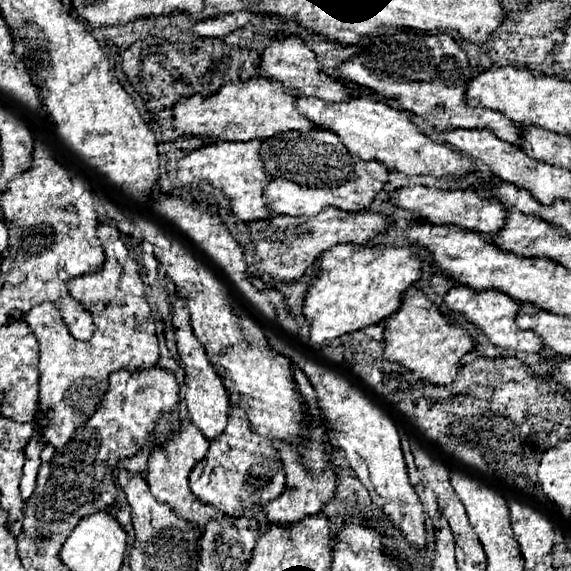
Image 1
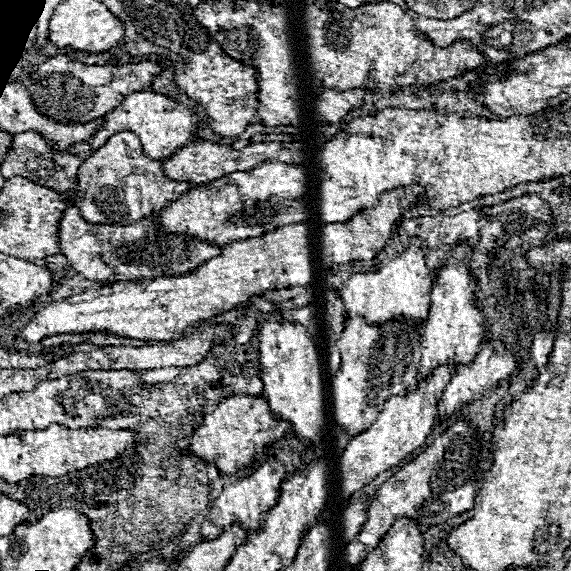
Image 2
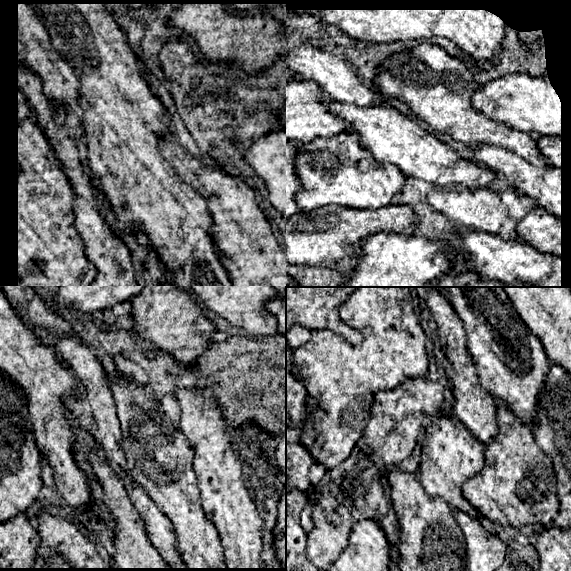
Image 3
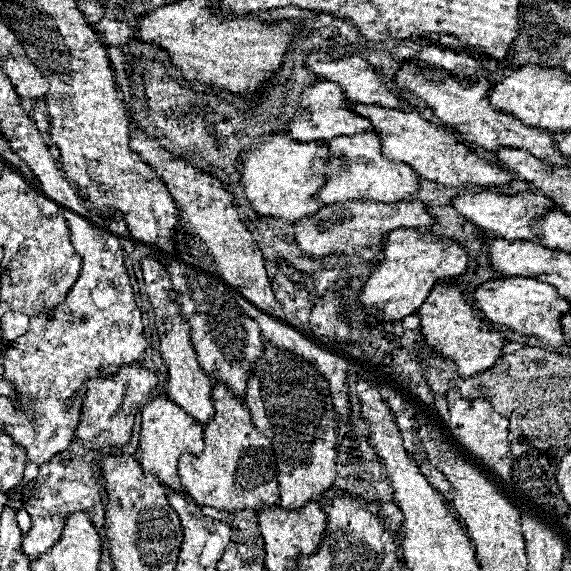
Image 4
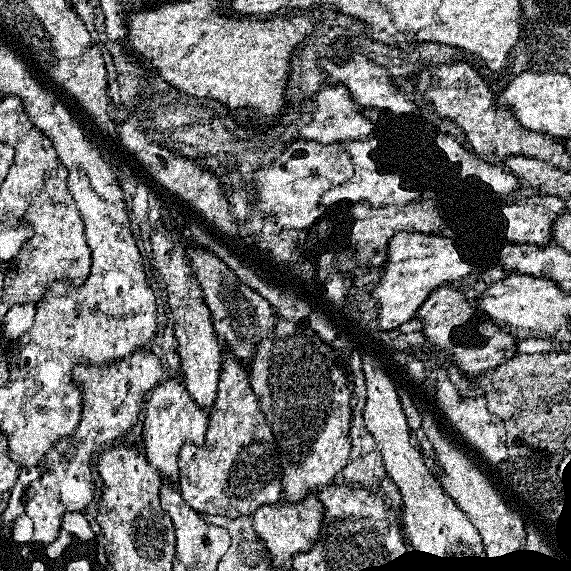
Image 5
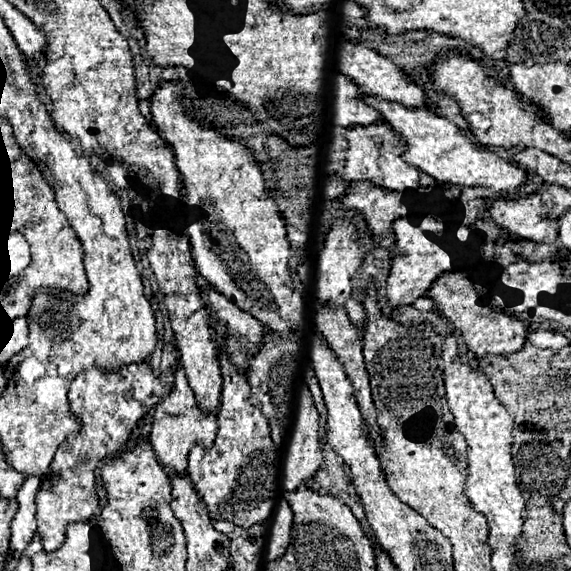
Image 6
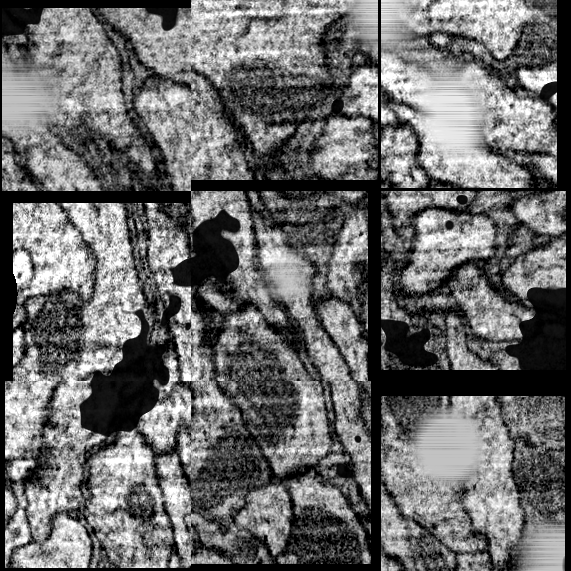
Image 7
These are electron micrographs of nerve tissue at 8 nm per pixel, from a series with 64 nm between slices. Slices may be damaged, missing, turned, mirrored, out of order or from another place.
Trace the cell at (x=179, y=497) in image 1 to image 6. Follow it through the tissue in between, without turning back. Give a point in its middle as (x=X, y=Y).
(x=177, y=427)

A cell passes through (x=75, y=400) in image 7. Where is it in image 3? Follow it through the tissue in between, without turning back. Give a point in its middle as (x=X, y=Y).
(x=351, y=492)

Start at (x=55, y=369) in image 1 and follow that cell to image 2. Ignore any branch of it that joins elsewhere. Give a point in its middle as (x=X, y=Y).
(x=272, y=38)

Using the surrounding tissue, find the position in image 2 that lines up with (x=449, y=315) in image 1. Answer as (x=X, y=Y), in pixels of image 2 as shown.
(x=258, y=448)

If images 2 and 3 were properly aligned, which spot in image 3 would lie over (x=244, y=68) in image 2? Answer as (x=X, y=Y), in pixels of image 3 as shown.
(x=380, y=406)

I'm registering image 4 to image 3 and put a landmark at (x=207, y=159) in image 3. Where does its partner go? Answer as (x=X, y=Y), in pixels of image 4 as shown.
(x=183, y=166)

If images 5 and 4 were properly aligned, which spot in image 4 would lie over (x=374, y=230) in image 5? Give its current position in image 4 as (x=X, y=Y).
(x=383, y=222)

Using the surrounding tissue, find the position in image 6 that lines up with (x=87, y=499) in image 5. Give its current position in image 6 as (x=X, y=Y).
(x=97, y=508)

